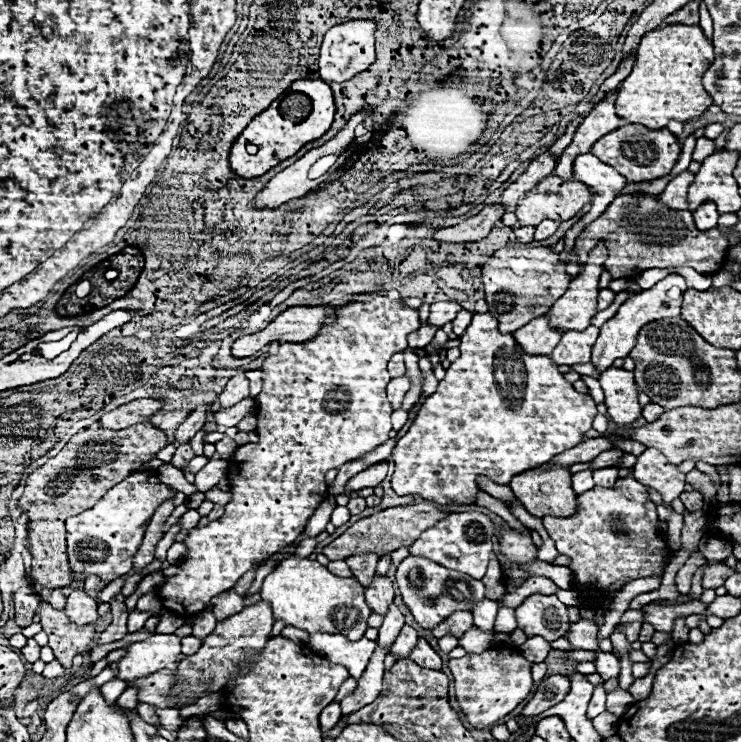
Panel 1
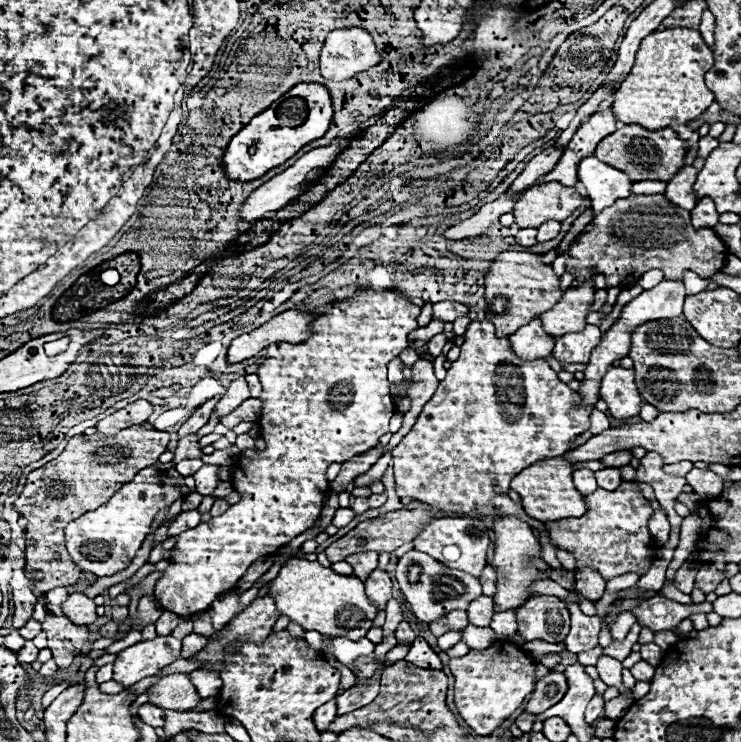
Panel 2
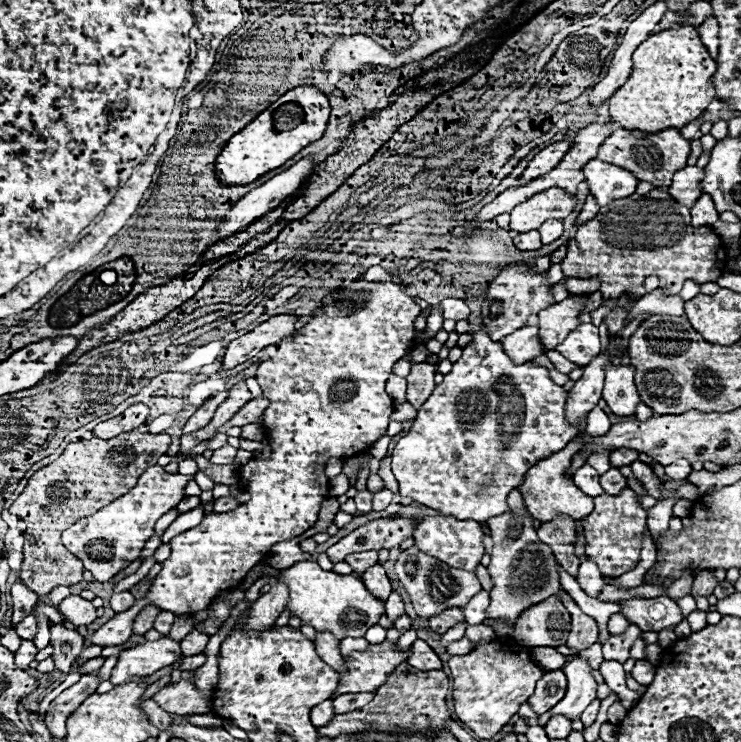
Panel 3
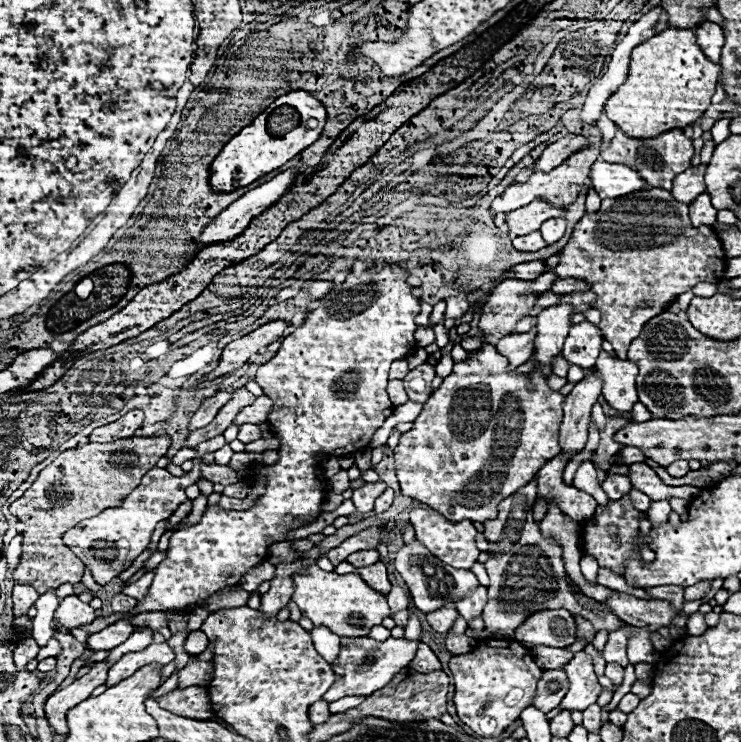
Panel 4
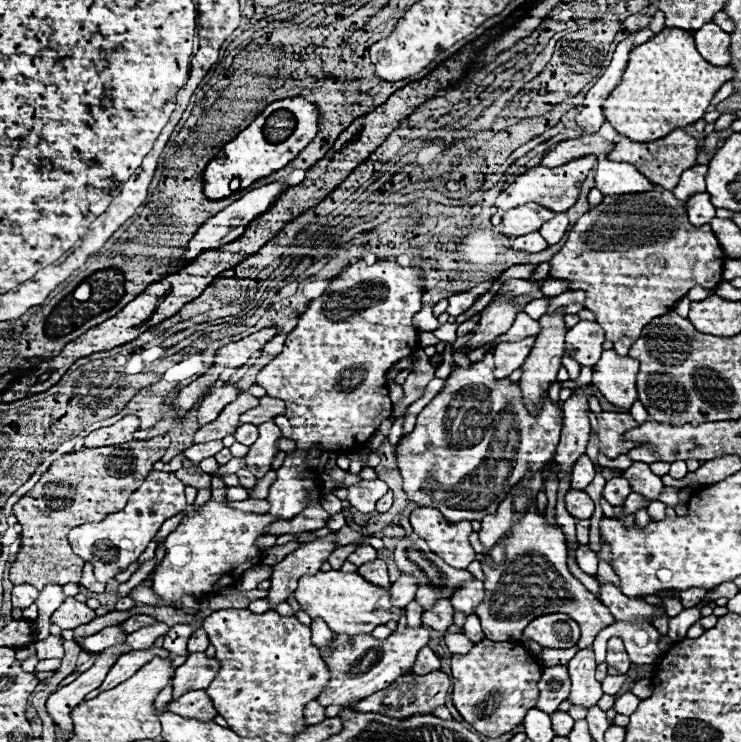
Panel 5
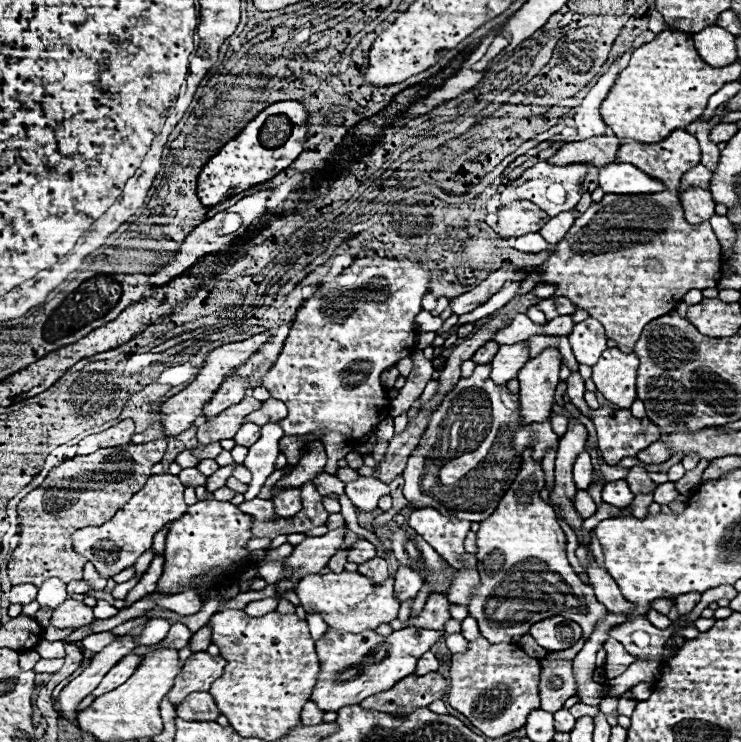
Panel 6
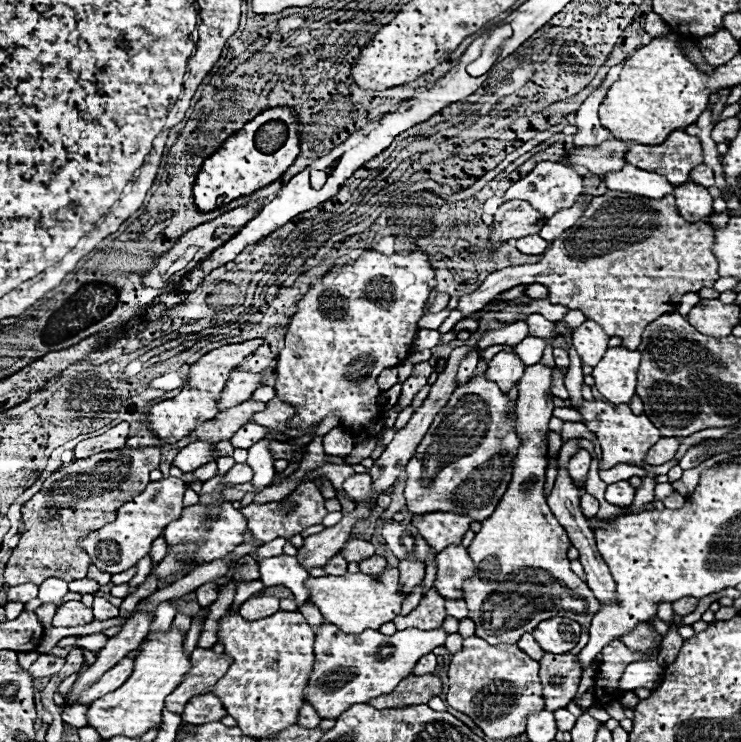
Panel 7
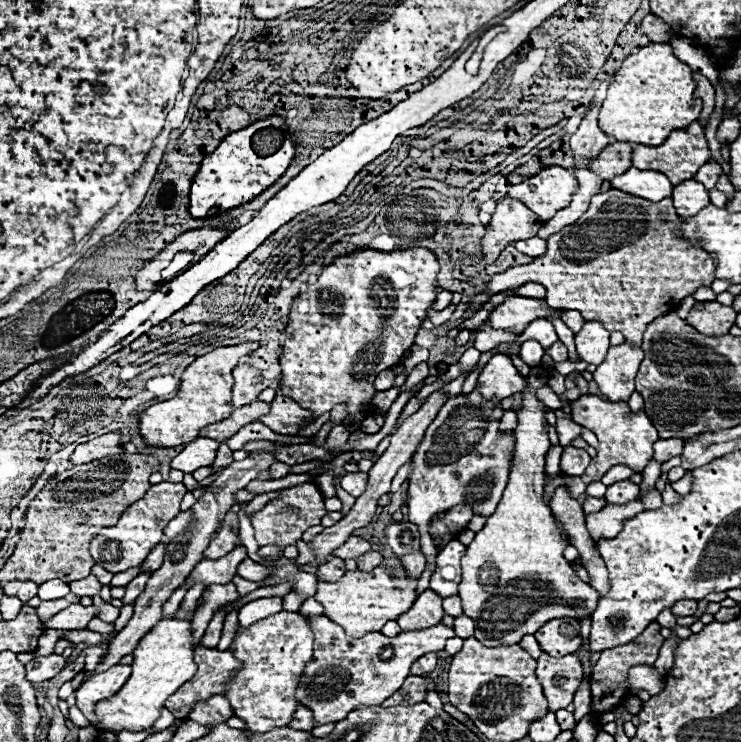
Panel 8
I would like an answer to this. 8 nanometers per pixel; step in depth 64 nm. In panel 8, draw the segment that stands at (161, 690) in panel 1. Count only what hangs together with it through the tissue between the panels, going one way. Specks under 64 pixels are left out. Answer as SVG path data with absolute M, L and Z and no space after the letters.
M214 694L208 700L196 702L196 706L188 714L188 720L210 726L214 722L226 722L230 716L234 716L234 712L232 712L228 700L220 694Z

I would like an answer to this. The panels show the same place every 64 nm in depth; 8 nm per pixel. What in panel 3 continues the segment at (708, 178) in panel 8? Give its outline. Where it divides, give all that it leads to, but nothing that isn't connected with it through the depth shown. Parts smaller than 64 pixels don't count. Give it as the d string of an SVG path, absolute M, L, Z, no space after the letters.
M686 166L674 174L674 180L668 188L668 194L682 206L692 208L694 202L700 198L700 180L702 180L702 168Z

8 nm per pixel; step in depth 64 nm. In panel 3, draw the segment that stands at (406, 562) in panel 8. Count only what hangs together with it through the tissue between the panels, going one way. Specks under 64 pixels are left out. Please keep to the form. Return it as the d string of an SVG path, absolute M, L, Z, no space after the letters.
M392 592L390 598L386 600L386 616L390 622L396 622L404 614L404 602L398 592Z

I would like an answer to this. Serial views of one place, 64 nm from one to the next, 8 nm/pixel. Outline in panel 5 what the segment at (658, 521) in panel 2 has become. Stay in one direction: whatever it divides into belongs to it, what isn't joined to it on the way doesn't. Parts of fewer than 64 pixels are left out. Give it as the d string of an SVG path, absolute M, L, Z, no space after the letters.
M652 500L650 504L648 504L648 514L650 514L650 518L652 520L658 520L658 518L666 518L666 504L664 502L660 502L660 500Z

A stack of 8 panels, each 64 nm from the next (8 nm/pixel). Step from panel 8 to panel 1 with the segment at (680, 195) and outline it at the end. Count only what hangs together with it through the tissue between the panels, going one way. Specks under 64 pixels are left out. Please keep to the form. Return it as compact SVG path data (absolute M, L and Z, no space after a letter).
M704 202L698 210L694 210L694 222L698 230L710 230L716 228L718 222L718 210L714 206L714 202Z

